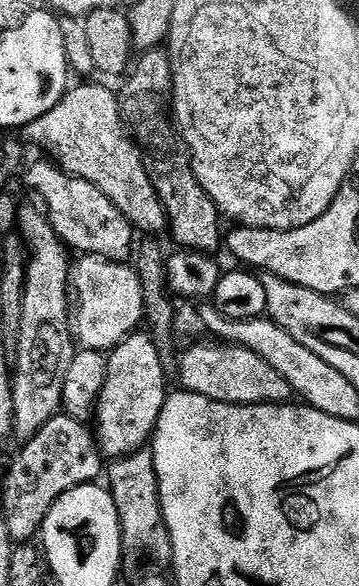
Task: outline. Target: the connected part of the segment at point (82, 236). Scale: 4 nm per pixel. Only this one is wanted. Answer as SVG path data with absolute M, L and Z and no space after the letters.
M34 163L26 171L26 187L35 191L42 198L41 206L50 220L52 229L66 244L67 248L78 253L99 255L105 259L125 260L126 254L135 246L136 232L129 221L96 189L96 185L88 185L88 181L67 175L57 163Z

